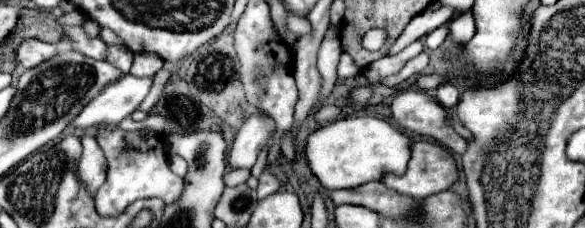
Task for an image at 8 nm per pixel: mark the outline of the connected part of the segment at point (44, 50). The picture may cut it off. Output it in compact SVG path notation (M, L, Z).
M28 39L16 49L16 57L28 69L28 67L36 67L36 63L42 63L44 59L50 59L52 53L56 53L60 49L64 49L60 43L46 43L40 39Z

